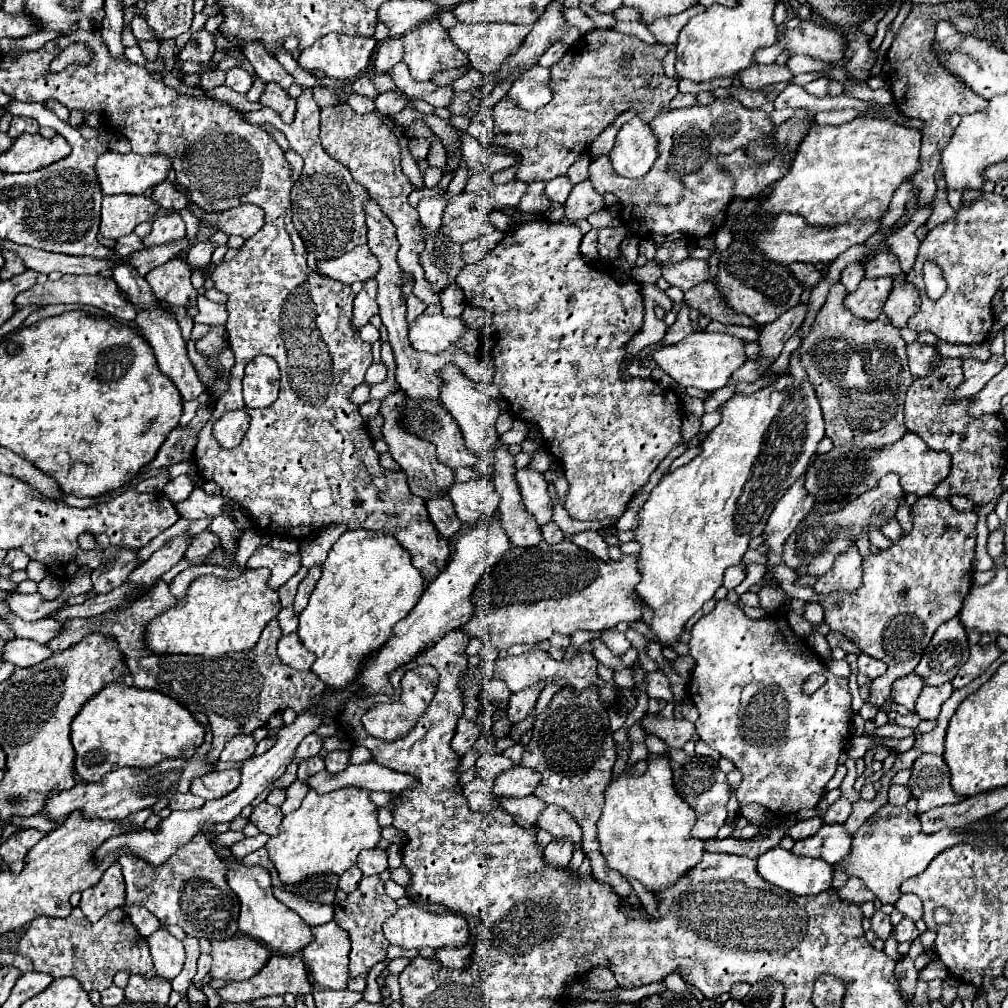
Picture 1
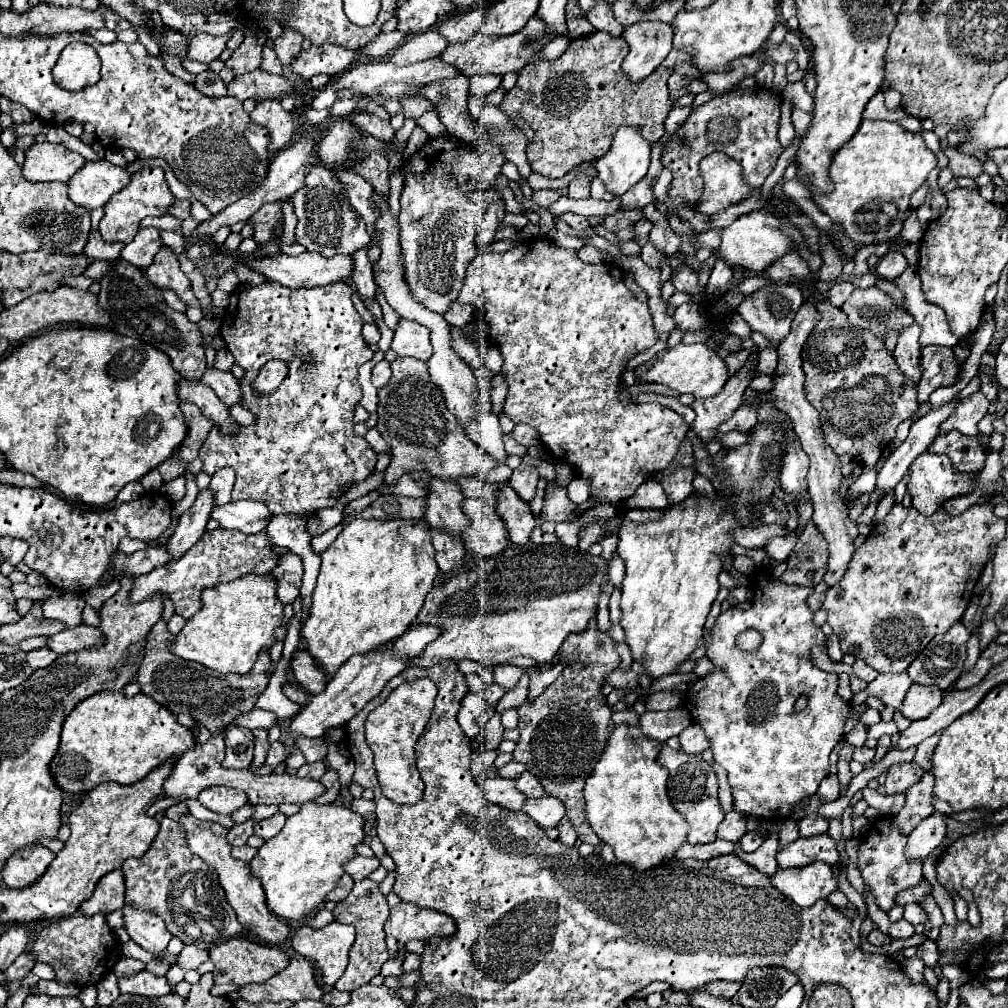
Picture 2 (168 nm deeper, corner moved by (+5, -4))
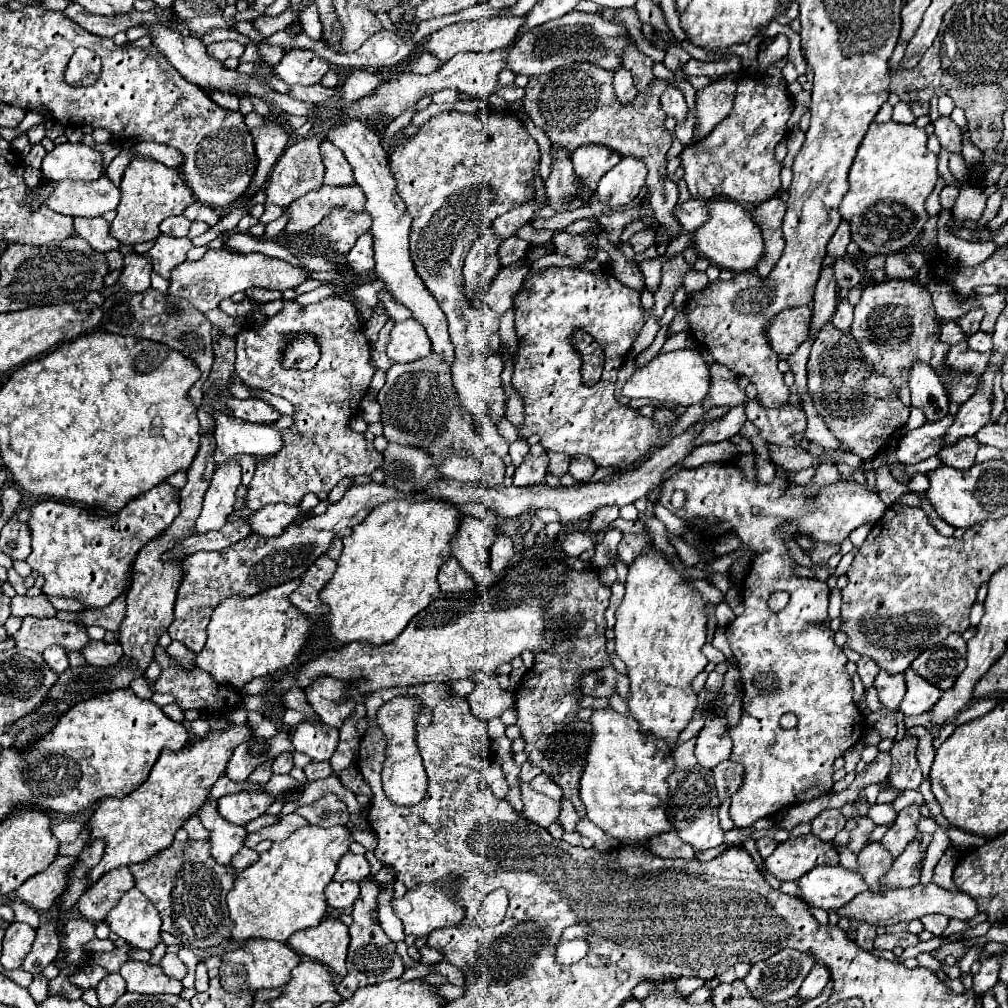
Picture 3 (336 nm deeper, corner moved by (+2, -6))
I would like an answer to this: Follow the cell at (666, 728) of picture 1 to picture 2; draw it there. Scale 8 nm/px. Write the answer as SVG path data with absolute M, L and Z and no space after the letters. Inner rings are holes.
M691 724L689 728L685 728L679 734L679 740L681 740L683 752L687 752L687 754L695 756L695 754L703 754L705 750L709 750L709 740L699 724Z

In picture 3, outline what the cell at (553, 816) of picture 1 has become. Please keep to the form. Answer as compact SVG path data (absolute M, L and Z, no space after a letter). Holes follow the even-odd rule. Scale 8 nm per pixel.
M520 782L520 788L522 788L522 802L524 802L524 810L522 810L524 818L528 818L544 828L548 828L552 822L558 820L558 816L562 812L560 800L554 800L554 798L548 798L534 790L528 790L528 784L522 784L522 782Z

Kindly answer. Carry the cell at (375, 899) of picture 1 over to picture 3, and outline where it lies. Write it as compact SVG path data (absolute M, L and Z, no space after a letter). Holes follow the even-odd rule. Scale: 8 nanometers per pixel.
M376 880L360 882L360 896L352 904L352 926L350 926L350 946L348 946L348 974L338 984L338 994L342 998L350 998L358 988L368 984L380 984L384 980L394 980L404 972L404 964L396 954L396 944L384 934L376 920L378 912L378 896L382 894L382 884Z

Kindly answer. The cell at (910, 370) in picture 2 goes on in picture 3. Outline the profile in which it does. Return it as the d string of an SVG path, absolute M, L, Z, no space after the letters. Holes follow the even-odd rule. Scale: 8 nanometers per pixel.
M916 360L910 368L910 392L912 406L924 410L926 420L944 418L948 414L948 396L940 376L922 360Z

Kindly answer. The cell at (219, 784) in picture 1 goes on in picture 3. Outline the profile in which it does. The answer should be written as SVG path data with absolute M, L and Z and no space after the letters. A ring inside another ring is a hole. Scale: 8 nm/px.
M236 792L226 794L216 802L218 802L218 814L224 820L242 826L264 814L266 808L274 802L274 798L268 796L266 792Z

